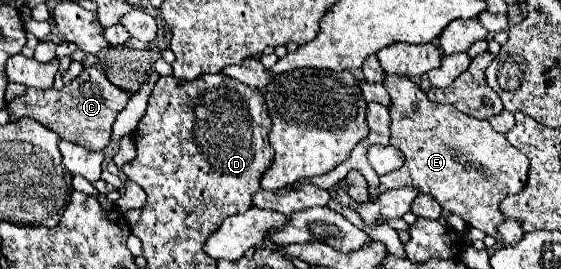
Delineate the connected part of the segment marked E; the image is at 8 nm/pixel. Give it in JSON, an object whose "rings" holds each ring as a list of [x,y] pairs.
{"rings":[[[385,74],[383,88],[391,96],[391,146],[405,154],[405,162],[401,168],[385,174],[379,178],[377,192],[383,194],[385,190],[393,188],[417,188],[419,192],[431,194],[443,210],[449,210],[461,216],[469,226],[479,228],[493,238],[497,238],[497,226],[503,222],[503,214],[499,212],[499,200],[507,194],[515,194],[523,190],[527,180],[527,156],[521,154],[515,146],[509,144],[507,136],[493,130],[489,120],[477,120],[463,112],[457,112],[451,104],[435,104],[427,98],[427,94],[409,78]]]}

